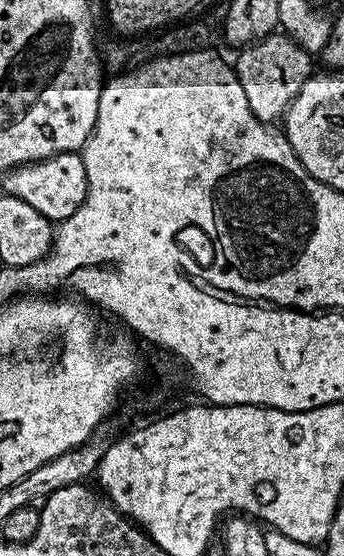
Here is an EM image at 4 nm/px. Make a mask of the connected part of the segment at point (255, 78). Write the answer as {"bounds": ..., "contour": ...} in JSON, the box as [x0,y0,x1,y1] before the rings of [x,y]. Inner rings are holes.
{"bounds":[235,34,314,126],"contour":[[[284,34],[265,36],[254,44],[247,44],[236,56],[235,71],[239,86],[243,86],[243,94],[247,94],[251,114],[255,114],[259,122],[270,126],[284,121],[285,111],[289,109],[291,102],[295,102],[299,90],[303,90],[309,77],[314,75],[314,57]]]}

